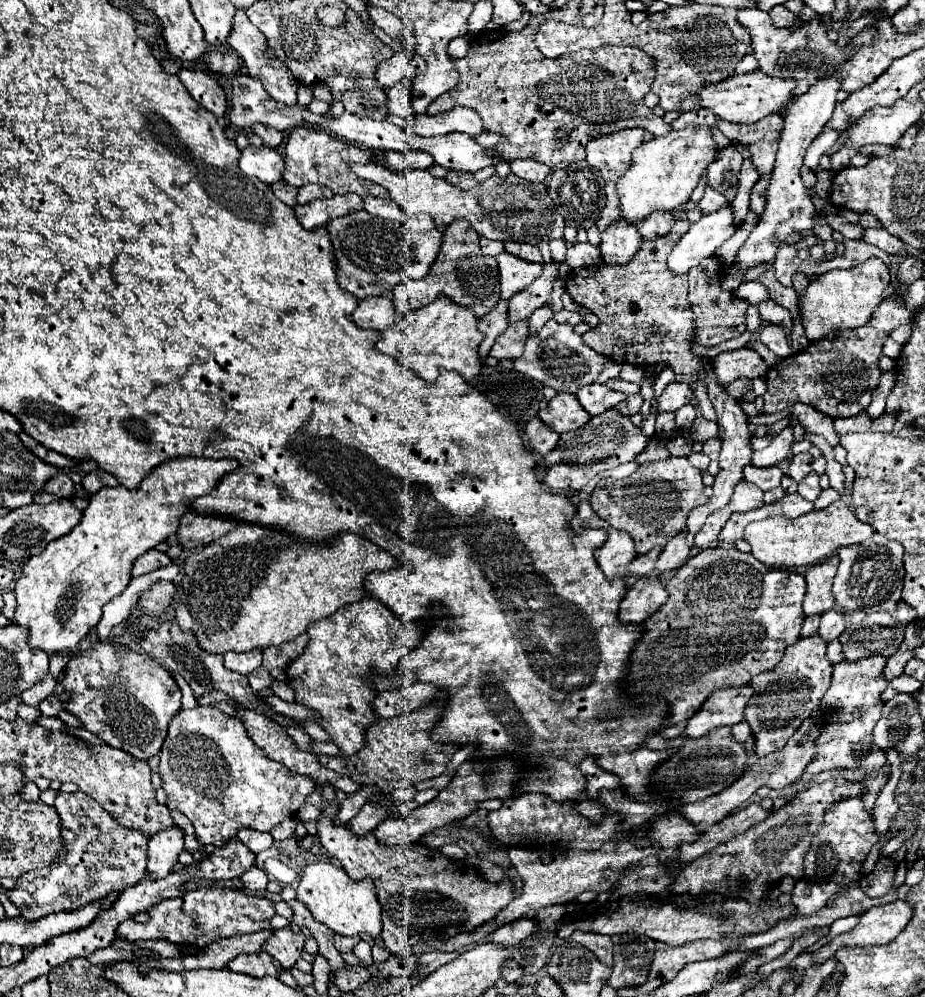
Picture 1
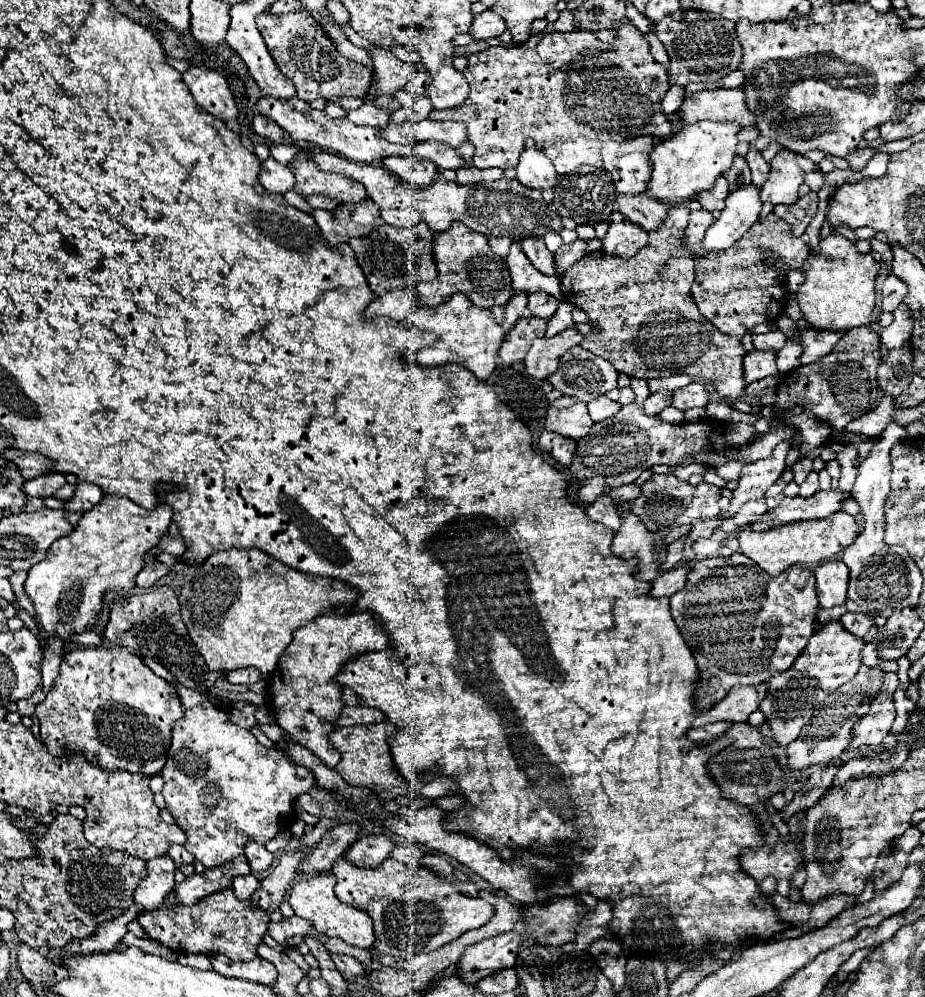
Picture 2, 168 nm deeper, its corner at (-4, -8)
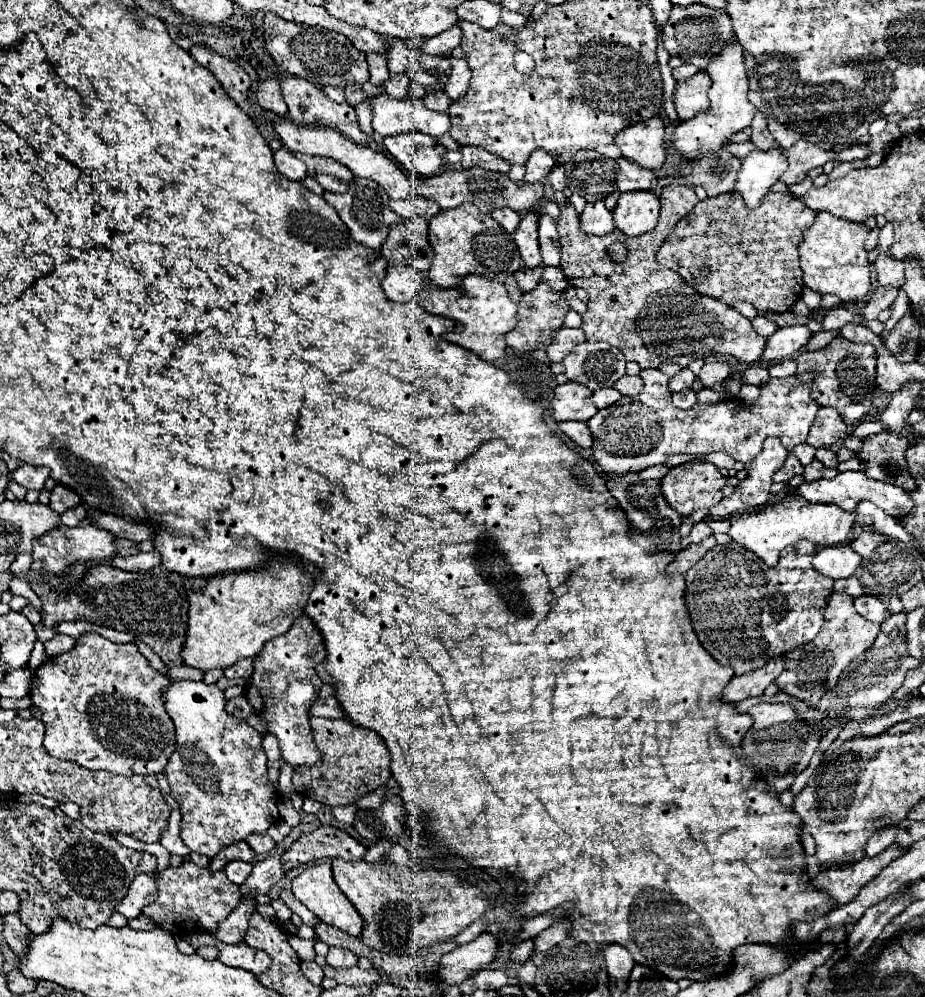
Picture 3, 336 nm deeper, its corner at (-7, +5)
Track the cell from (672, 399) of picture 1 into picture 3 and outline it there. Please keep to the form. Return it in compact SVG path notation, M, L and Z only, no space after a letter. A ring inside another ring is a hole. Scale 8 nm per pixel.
M723 360L719 362L705 362L701 374L699 374L699 380L703 382L703 386L713 386L715 382L723 382L731 376L731 366Z

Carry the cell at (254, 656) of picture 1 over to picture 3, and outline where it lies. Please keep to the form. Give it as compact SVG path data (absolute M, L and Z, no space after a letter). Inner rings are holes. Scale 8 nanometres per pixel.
M243 658L237 664L223 670L225 678L249 678L251 674L253 674L253 660L251 658Z

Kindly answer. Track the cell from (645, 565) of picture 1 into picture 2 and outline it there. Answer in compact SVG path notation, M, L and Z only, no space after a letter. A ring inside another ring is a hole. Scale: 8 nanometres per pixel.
M678 541L678 543L670 543L670 545L668 545L668 557L666 557L666 561L660 565L658 573L662 573L662 571L666 571L666 569L676 567L676 565L682 561L682 553L680 553L680 549L682 549L682 543L680 543L680 541Z

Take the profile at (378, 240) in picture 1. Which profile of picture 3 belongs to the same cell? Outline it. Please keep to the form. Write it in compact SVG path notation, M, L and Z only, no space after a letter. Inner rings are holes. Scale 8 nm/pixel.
M415 216L403 224L391 226L389 238L379 252L387 258L389 266L411 264L419 270L429 270L433 248L427 240L427 220Z

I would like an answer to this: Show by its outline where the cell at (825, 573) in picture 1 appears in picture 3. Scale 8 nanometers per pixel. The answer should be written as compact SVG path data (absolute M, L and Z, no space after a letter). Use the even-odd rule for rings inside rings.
M851 546L821 548L813 556L813 568L817 568L817 572L833 580L853 576L859 564L861 564L861 556Z

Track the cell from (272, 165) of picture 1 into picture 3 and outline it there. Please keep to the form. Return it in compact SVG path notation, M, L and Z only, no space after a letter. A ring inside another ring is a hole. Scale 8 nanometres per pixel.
M281 148L279 152L275 152L275 166L277 166L279 174L285 176L287 180L303 182L309 176L305 164L299 158L295 158L287 148Z

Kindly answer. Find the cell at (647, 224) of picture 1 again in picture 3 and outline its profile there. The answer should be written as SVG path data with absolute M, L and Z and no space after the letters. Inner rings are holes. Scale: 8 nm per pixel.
M619 158L619 172L617 172L617 188L619 192L631 192L631 190L651 190L657 196L661 196L661 182L659 178L647 170L641 168L641 164L633 164L631 160Z

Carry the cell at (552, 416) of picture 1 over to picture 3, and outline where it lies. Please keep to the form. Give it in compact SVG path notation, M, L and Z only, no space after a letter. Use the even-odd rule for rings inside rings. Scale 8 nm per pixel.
M565 382L555 388L553 396L553 418L557 422L577 420L587 422L597 412L597 406L591 400L591 390L577 382Z

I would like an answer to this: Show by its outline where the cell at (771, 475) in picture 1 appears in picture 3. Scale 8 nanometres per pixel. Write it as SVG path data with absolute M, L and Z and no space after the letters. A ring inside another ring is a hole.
M789 454L785 464L773 474L773 480L775 482L789 482L795 474L803 474L803 464L797 460L797 456Z

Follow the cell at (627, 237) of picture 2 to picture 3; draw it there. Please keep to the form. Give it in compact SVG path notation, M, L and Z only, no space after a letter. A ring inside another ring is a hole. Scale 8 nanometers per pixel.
M653 192L621 194L613 210L615 228L627 236L641 236L651 232L659 220L659 196Z

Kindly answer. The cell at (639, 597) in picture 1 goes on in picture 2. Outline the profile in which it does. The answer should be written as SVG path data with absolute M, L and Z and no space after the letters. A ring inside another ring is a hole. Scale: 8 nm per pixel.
M678 567L678 569L670 569L664 571L662 575L658 575L656 581L652 581L652 589L650 589L650 597L672 597L676 591L680 591L686 583L686 573L690 571L690 567Z

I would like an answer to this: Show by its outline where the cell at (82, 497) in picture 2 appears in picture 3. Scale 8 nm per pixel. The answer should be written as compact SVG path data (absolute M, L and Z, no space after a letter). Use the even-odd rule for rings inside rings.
M57 484L57 486L53 488L51 500L49 500L49 506L53 508L53 512L63 514L65 510L69 510L69 508L73 508L73 506L79 506L79 504L81 504L81 498L79 498L75 492L71 492L69 488L65 488L65 486L61 486L61 484Z

